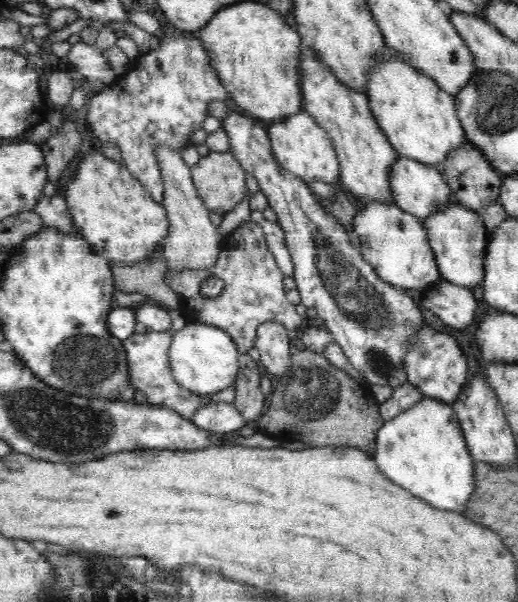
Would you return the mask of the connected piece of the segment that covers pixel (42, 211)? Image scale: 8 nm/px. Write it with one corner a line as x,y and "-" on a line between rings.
42,194
34,210
41,217
43,226
60,230
64,234
79,235
73,228
72,215
70,215
67,201
64,197
57,194
47,197

